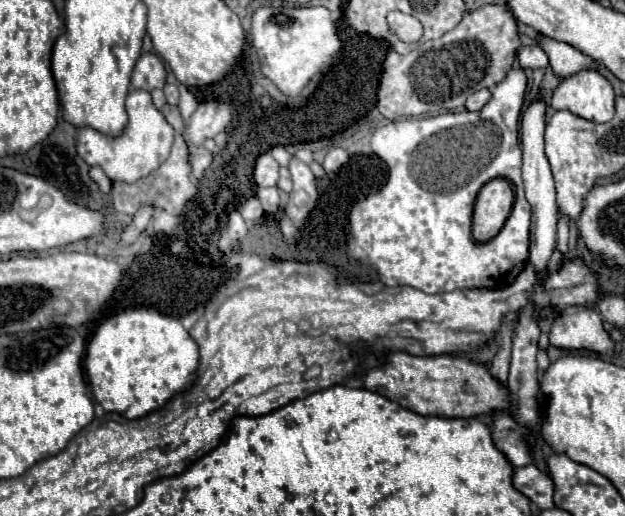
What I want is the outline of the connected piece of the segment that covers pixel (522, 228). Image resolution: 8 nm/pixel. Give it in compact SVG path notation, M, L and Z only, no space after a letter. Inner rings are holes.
M515 67L507 73L505 81L501 81L495 89L493 89L493 97L491 101L481 109L481 111L475 111L475 113L469 113L469 111L461 111L461 113L443 113L443 115L437 115L437 117L423 117L423 119L403 119L403 121L391 121L383 127L379 127L373 137L371 137L371 147L373 147L373 153L383 159L389 167L389 179L385 183L385 187L369 197L365 197L363 201L355 203L353 209L351 209L351 215L349 215L349 225L351 225L351 239L349 239L349 255L363 261L363 263L369 263L377 269L379 273L379 279L383 285L389 285L389 287L397 287L397 285L409 285L409 287L415 287L415 289L421 289L425 293L445 293L445 291L453 291L453 289L471 289L471 287L489 287L493 285L495 287L505 287L509 285L517 275L519 271L525 267L527 263L527 257L529 257L529 225L531 225L531 207L525 199L525 189L523 189L523 179L521 179L521 147L519 147L519 133L517 133L517 119L519 119L519 113L521 113L521 105L523 105L523 95L525 95L525 85L527 85L527 77L525 77L525 71L521 67ZM495 177L505 177L507 181L513 183L515 191L515 205L513 205L513 211L509 214L505 221L499 235L493 237L491 241L487 243L477 243L471 235L471 213L473 213L473 203L475 203L475 197L479 193L479 189L489 181L489 179L495 179Z

